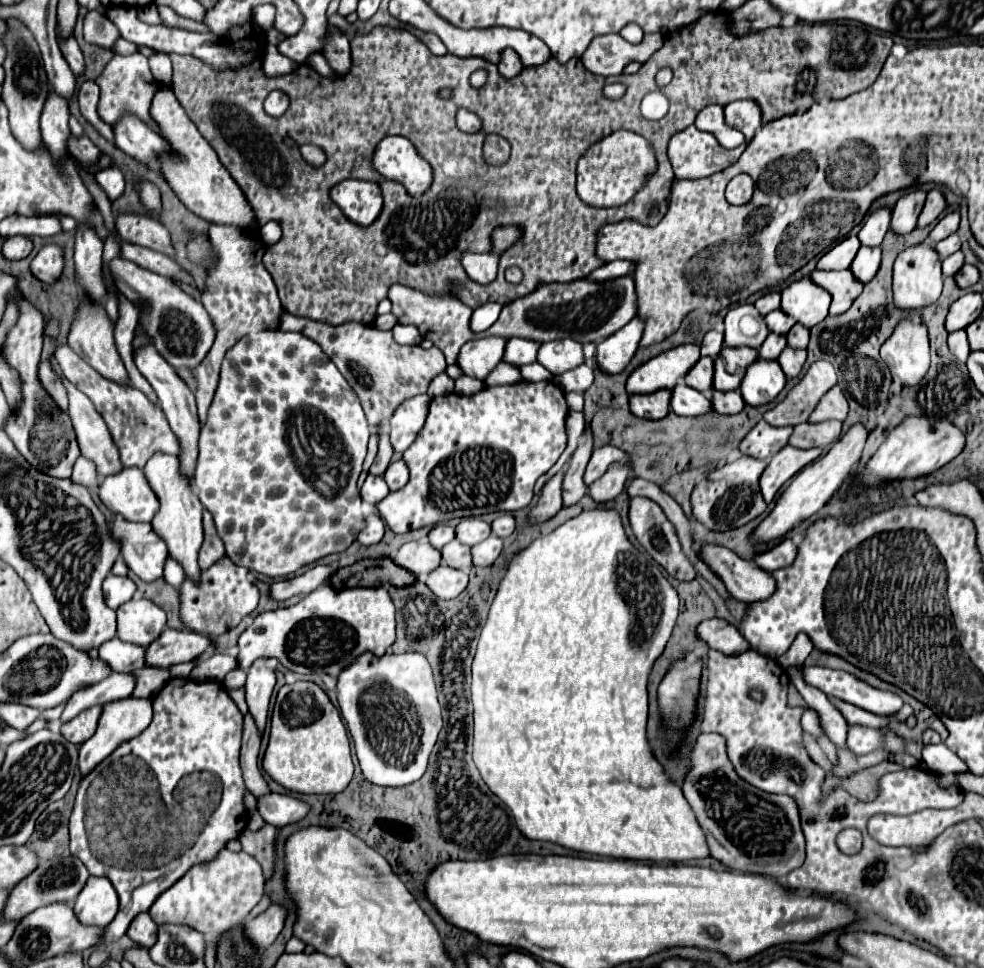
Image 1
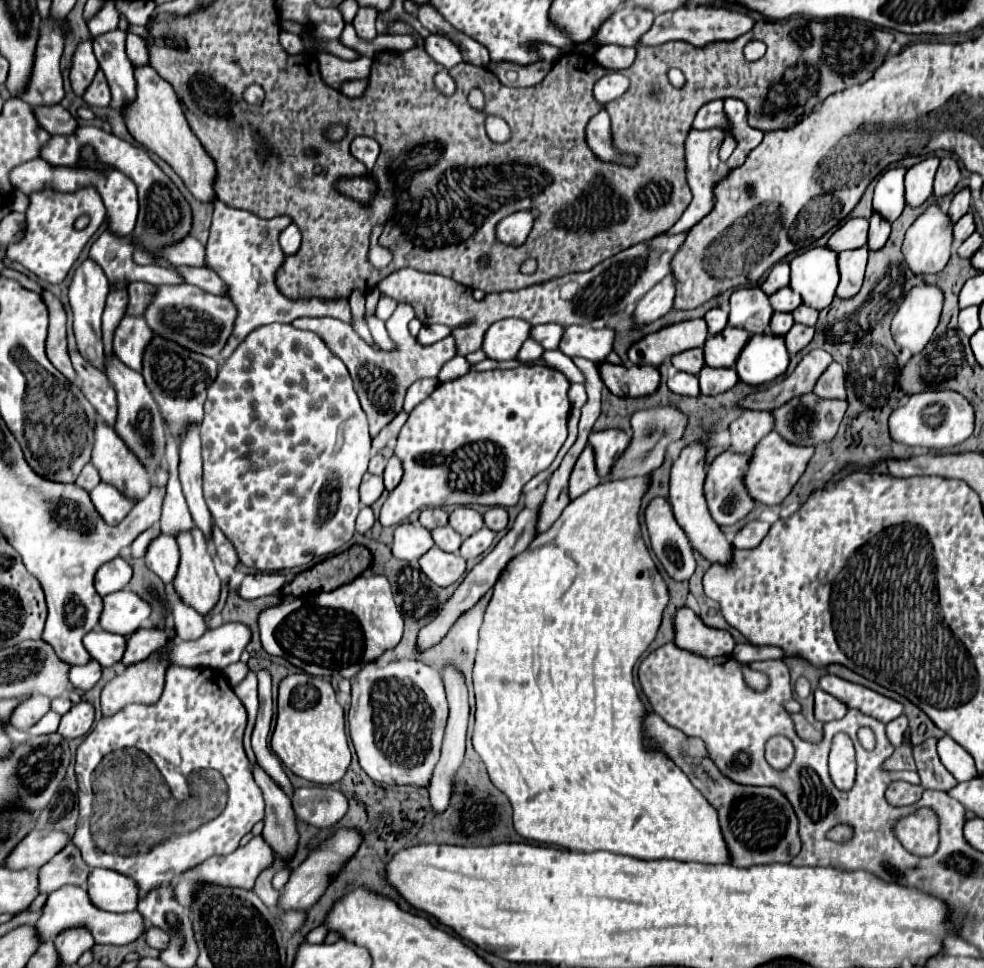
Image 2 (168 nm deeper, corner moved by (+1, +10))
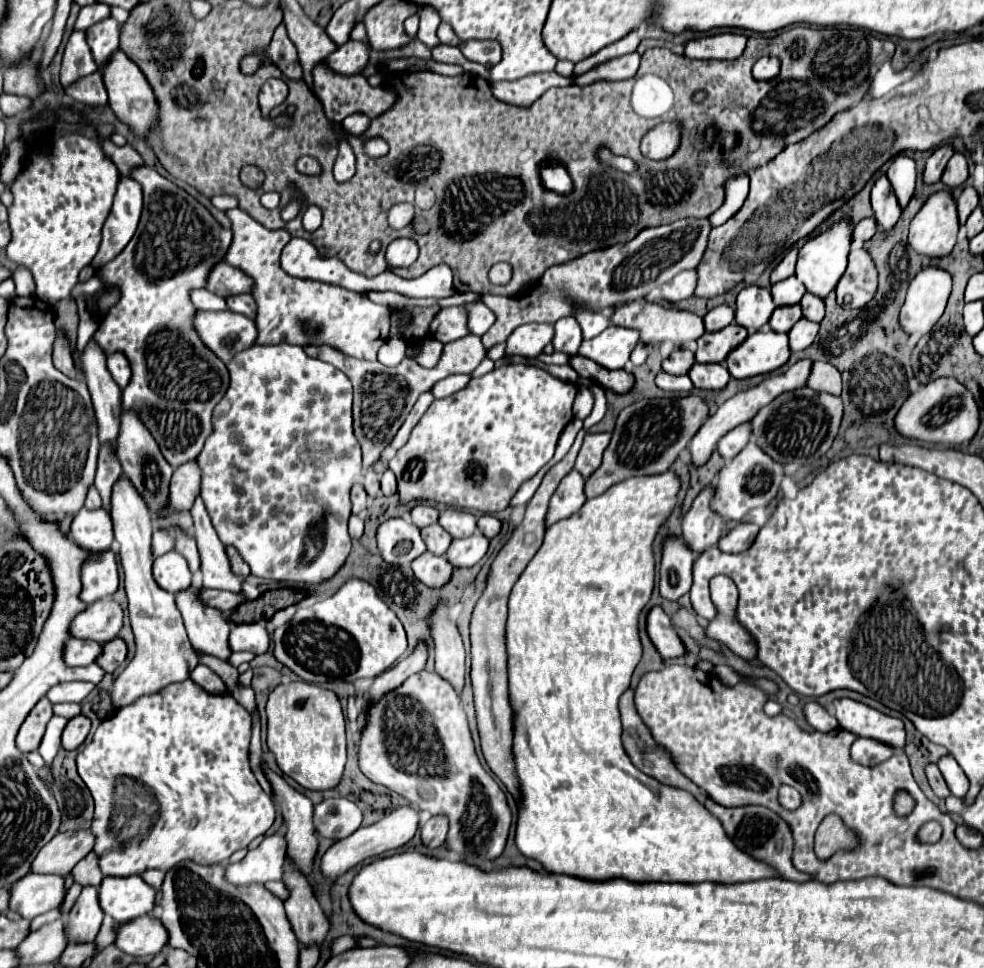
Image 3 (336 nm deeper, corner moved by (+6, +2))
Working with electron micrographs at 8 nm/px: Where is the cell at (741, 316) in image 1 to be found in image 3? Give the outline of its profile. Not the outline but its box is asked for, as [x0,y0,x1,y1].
[736,285,776,331]

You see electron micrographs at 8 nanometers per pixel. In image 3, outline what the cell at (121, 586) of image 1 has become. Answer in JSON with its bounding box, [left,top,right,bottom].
[80,549,118,603]

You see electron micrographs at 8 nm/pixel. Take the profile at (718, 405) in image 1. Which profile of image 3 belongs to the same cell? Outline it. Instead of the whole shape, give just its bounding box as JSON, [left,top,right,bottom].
[688,363,730,389]

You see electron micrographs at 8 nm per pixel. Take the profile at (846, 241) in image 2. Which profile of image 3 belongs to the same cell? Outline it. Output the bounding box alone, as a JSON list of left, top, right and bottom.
[852,217,878,249]

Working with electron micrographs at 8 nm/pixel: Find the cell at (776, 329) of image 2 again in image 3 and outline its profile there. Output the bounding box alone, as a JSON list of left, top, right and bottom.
[768,303,802,333]

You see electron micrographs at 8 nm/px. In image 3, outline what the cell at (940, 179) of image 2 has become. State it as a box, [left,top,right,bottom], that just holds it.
[942,153,968,187]

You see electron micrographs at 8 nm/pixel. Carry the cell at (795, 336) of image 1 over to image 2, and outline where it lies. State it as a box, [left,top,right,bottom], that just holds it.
[791,305,819,327]

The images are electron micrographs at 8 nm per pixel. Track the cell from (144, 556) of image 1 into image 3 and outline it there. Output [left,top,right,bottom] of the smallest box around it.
[152,551,192,593]

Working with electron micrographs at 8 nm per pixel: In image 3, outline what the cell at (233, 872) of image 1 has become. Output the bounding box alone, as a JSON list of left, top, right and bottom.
[226,831,286,885]

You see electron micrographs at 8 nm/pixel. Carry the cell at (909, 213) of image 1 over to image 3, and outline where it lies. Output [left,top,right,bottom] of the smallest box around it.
[924,145,954,183]

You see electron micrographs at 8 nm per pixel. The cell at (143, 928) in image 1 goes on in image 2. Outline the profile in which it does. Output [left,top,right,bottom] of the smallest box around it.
[143,927,169,949]

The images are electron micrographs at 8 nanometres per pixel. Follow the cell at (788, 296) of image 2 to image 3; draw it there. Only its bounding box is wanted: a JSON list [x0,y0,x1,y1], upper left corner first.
[772,275,806,305]

